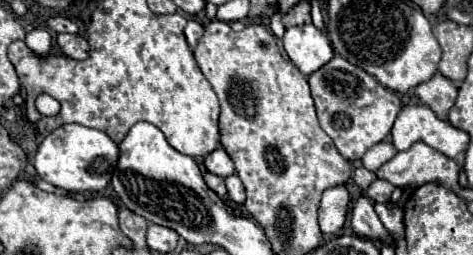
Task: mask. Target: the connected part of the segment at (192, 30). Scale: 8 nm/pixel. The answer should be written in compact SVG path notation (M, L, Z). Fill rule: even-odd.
M191 18L191 20L187 22L187 26L185 26L185 36L187 36L189 46L195 48L195 46L197 46L197 40L203 36L203 24L197 22L195 18Z

